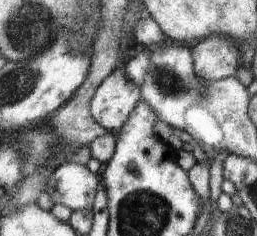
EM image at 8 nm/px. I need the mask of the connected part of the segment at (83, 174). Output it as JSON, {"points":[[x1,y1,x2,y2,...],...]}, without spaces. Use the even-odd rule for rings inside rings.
{"points":[[79,162,60,166,49,179,46,192,56,204,64,204,77,212,89,210,99,188,99,175]]}

